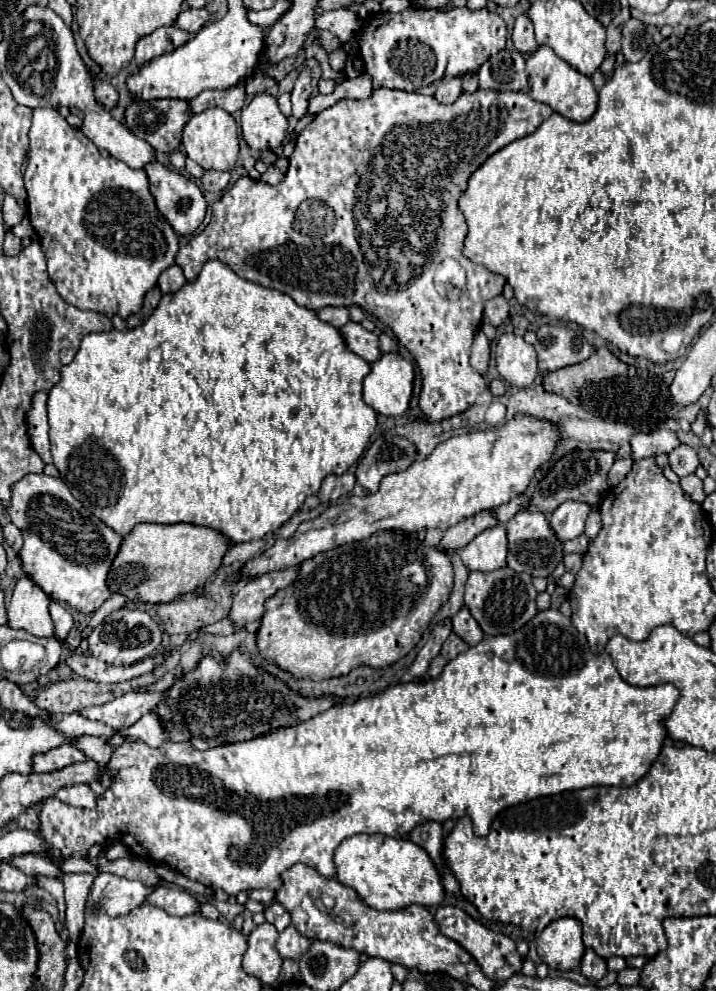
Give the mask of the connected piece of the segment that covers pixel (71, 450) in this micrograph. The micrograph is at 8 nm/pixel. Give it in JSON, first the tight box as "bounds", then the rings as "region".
{"bounds":[47,260,377,544],"region":[[[209,260],[199,278],[195,282],[187,282],[181,290],[173,292],[173,294],[165,294],[159,302],[159,306],[155,308],[155,312],[151,314],[151,318],[133,328],[133,330],[109,330],[109,332],[101,332],[101,334],[87,334],[83,340],[81,340],[81,348],[79,352],[75,354],[73,362],[71,364],[65,364],[61,368],[61,380],[49,390],[49,400],[47,400],[47,418],[49,418],[49,438],[51,438],[51,456],[53,456],[53,464],[55,468],[59,470],[59,478],[67,484],[67,488],[71,490],[71,494],[87,508],[91,510],[91,514],[95,514],[101,522],[105,522],[109,528],[113,528],[121,538],[125,538],[135,524],[139,522],[153,522],[153,524],[177,524],[177,522],[187,522],[187,524],[197,524],[197,526],[207,526],[207,528],[213,528],[217,532],[221,532],[223,536],[229,538],[231,544],[239,544],[239,542],[251,542],[251,540],[261,540],[263,536],[271,534],[271,532],[277,532],[281,528],[281,524],[285,524],[303,504],[303,500],[311,494],[317,494],[319,492],[319,486],[323,482],[323,478],[327,474],[343,474],[347,472],[359,458],[361,454],[365,452],[367,444],[369,444],[369,438],[371,434],[375,432],[375,426],[377,426],[377,414],[371,406],[367,406],[363,402],[363,378],[369,374],[369,364],[359,358],[357,354],[353,354],[351,350],[347,350],[345,346],[345,340],[341,338],[339,330],[327,322],[321,322],[317,318],[317,314],[309,308],[303,308],[299,304],[295,304],[295,300],[279,290],[271,290],[271,288],[265,288],[265,286],[259,286],[255,282],[249,282],[249,280],[243,280],[239,278],[229,266],[225,266],[223,262],[219,260]]]}

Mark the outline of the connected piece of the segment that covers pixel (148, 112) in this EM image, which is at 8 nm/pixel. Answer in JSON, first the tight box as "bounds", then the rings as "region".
{"bounds":[125,100,189,152],"region":[[[135,100],[125,110],[129,130],[149,142],[157,152],[173,152],[181,144],[181,134],[189,122],[187,100]]]}

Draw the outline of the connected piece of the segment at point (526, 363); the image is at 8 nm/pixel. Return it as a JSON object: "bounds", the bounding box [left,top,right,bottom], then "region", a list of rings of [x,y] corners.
{"bounds":[495,334,537,388],"region":[[[503,334],[495,346],[495,362],[501,378],[513,386],[527,388],[537,376],[535,348],[519,334]]]}

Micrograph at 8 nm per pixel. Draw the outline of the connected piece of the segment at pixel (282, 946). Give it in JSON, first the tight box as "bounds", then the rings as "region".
{"bounds":[277,926,311,960],"region":[[[287,926],[287,930],[283,930],[277,940],[277,952],[283,958],[291,958],[291,960],[299,960],[309,946],[311,946],[311,940],[301,936],[295,930],[295,926]]]}

